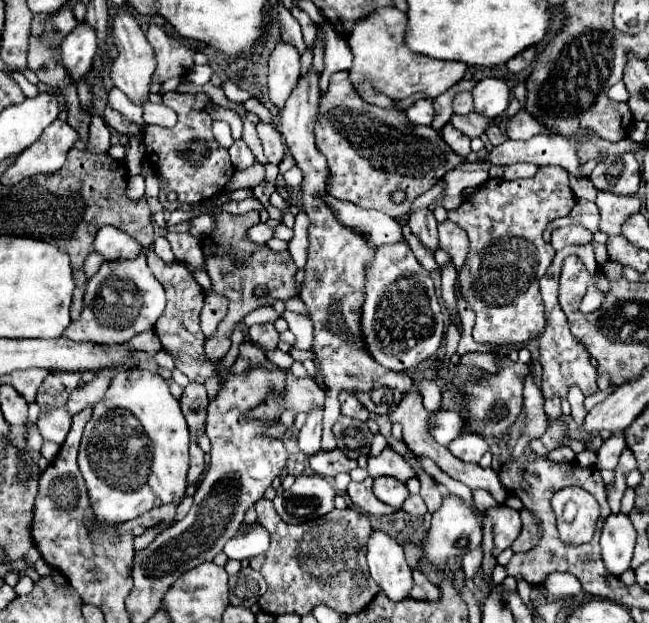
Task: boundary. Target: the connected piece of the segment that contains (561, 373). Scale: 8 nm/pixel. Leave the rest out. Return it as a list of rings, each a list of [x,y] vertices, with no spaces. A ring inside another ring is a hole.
[[[585,244],[585,246],[567,246],[567,248],[563,248],[561,252],[555,254],[551,266],[547,268],[547,274],[539,280],[539,284],[541,284],[541,296],[543,296],[543,304],[545,304],[545,330],[543,330],[541,338],[539,338],[539,344],[541,344],[539,362],[543,366],[541,390],[543,390],[545,400],[555,398],[555,396],[559,396],[561,400],[565,400],[571,386],[581,388],[581,392],[585,396],[597,392],[597,382],[595,382],[597,380],[597,368],[591,364],[591,354],[587,354],[587,348],[579,346],[579,340],[575,340],[575,336],[571,334],[567,318],[563,310],[559,308],[559,300],[557,300],[561,264],[563,264],[563,258],[569,256],[569,254],[577,254],[583,260],[583,264],[587,266],[587,270],[590,273],[594,273],[597,270],[597,262],[595,262],[595,254],[593,254],[593,246],[591,244]]]

